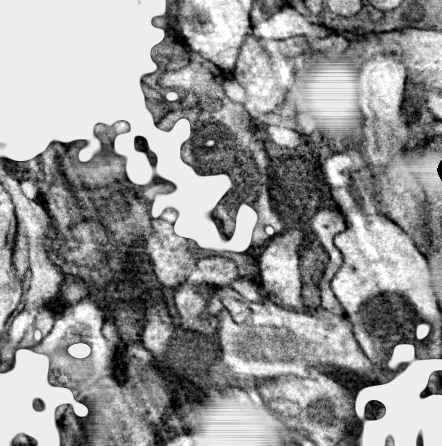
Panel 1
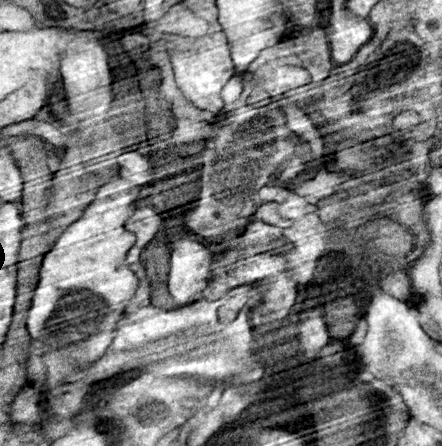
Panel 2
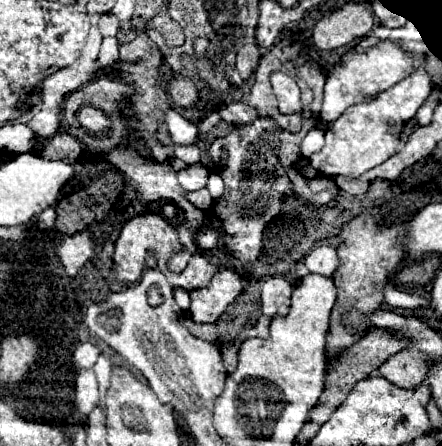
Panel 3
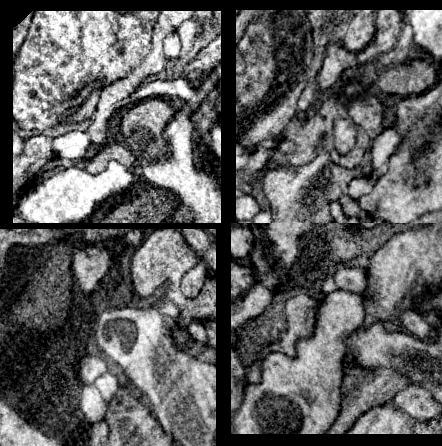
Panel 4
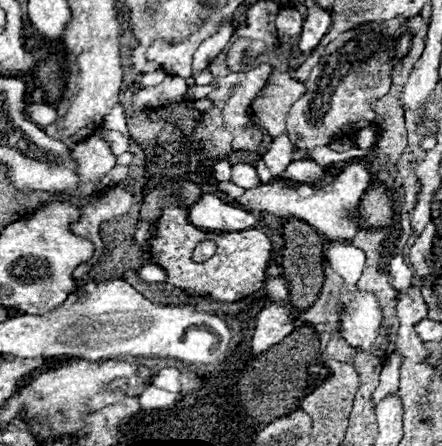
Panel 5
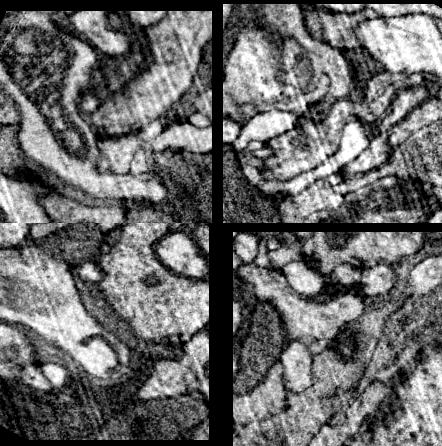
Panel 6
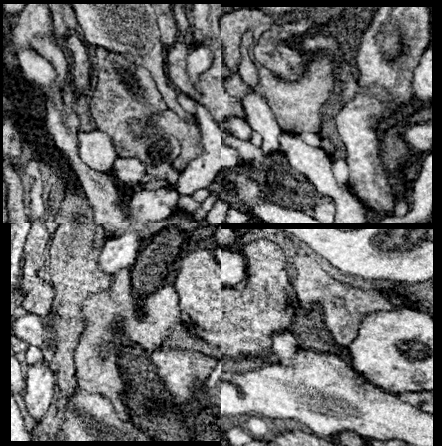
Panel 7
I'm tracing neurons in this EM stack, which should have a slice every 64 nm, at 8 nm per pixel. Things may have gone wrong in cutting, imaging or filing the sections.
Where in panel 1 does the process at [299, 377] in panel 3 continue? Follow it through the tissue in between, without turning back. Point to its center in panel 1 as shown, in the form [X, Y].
[386, 288]

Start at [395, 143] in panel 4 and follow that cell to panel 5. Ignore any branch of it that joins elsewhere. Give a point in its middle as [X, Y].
[211, 47]

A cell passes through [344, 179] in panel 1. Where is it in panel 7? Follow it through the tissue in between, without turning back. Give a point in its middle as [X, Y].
[325, 213]

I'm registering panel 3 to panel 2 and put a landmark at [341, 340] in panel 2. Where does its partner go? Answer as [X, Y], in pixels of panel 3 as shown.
[58, 230]

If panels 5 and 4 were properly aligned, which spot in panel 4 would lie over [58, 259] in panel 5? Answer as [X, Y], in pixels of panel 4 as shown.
[281, 390]

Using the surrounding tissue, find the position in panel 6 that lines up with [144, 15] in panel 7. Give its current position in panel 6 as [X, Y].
[424, 140]

